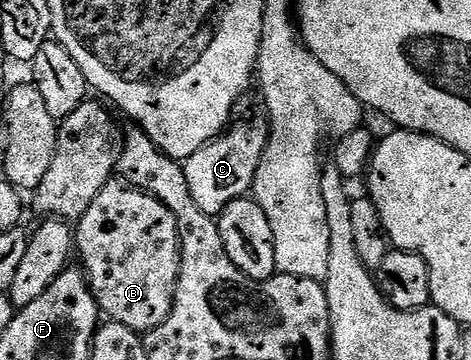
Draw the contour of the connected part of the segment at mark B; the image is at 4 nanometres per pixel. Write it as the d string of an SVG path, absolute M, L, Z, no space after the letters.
M110 180L102 191L98 191L94 203L86 207L86 215L75 222L74 249L78 257L80 253L79 264L88 274L88 285L105 318L122 323L122 327L130 327L141 335L146 335L168 318L180 278L180 236L178 223L174 215L170 215L166 203L126 181Z

